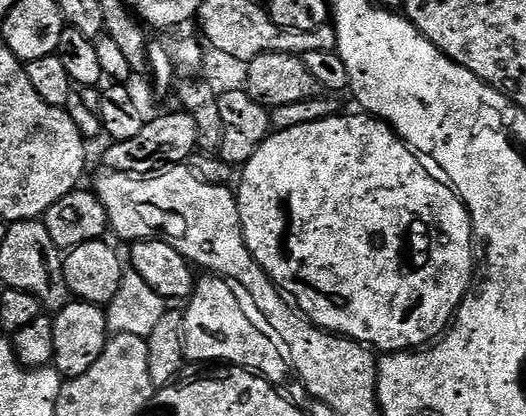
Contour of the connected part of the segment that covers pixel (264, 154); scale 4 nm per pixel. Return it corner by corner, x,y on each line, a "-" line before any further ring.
338,115
322,121
303,123
299,127
270,132
259,151
255,151
253,158
240,170
239,184
235,189
239,219
247,247
259,267
263,267
265,274
277,284
278,289
292,298
297,308
314,325
329,333
336,333
339,337
349,337
352,341
370,346
385,355
417,351
436,342
452,326
465,298
470,296
471,286
475,281
473,220
469,218
468,207
462,203
452,186
436,181
417,158
420,156
388,122
372,115
360,116

